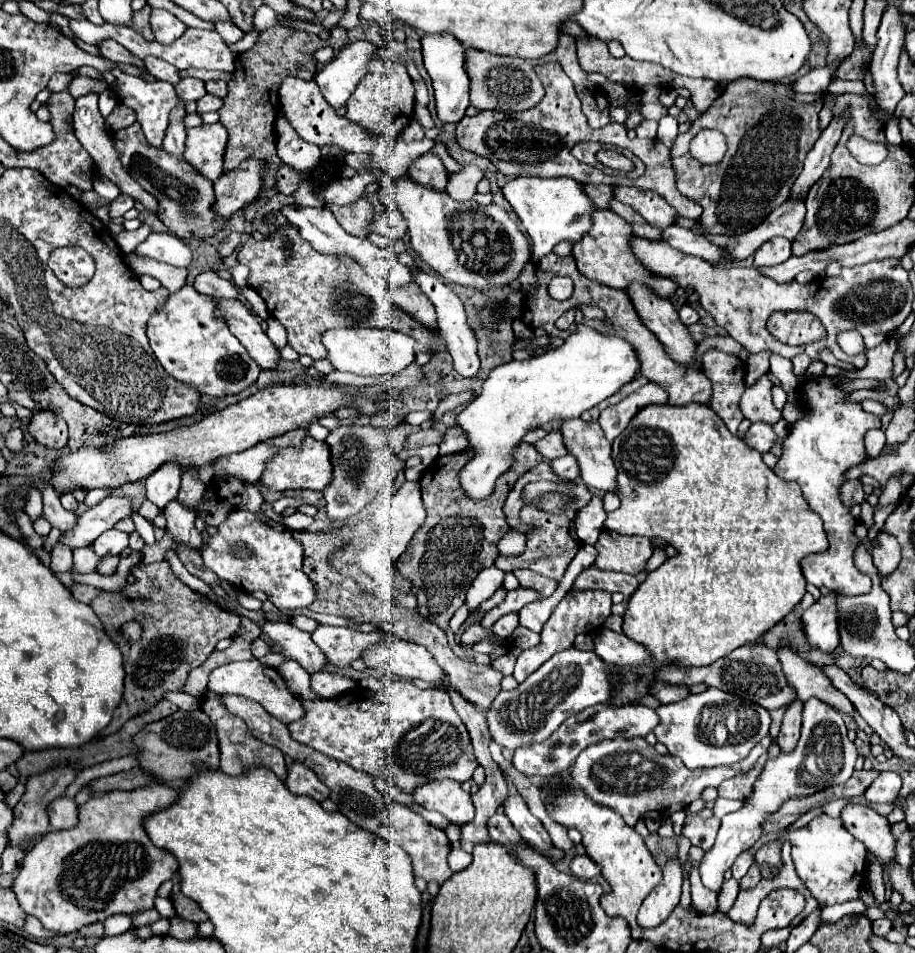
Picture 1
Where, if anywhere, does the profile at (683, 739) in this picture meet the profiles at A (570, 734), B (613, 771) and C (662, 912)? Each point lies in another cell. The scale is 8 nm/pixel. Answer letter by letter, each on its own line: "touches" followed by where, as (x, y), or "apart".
A: touches (658, 718)
B: touches (720, 765)
C: apart

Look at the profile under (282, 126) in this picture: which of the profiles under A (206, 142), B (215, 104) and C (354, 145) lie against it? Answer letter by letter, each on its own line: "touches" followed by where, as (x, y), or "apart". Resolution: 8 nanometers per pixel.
A: apart
B: apart
C: touches (298, 134)

